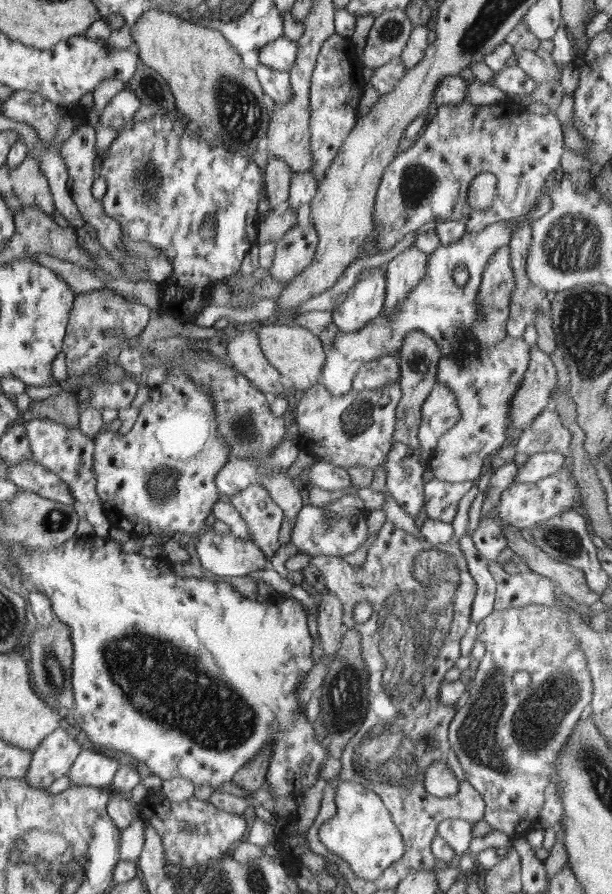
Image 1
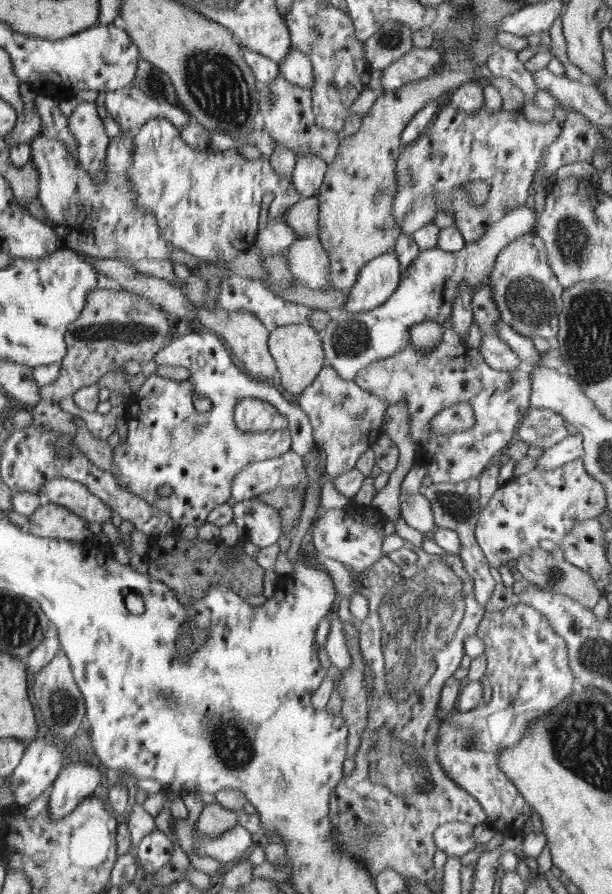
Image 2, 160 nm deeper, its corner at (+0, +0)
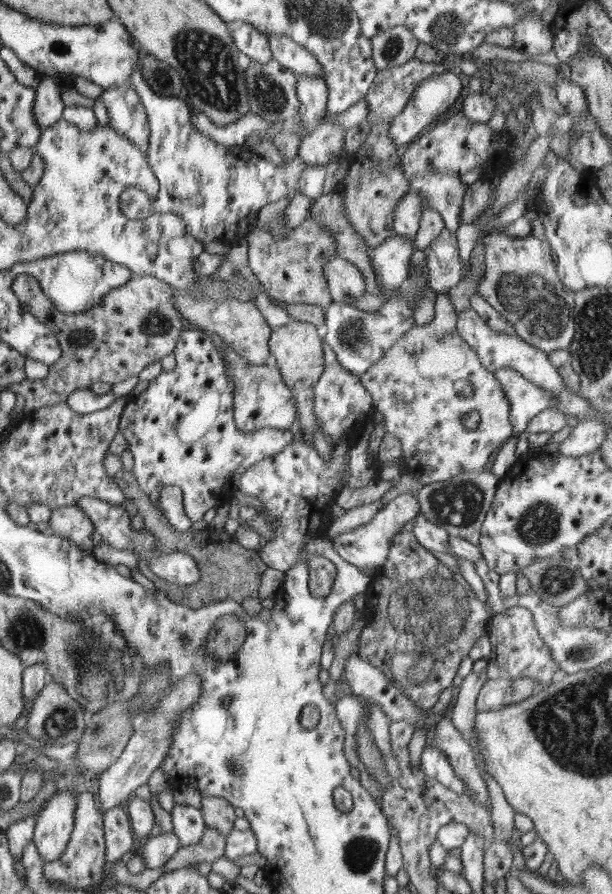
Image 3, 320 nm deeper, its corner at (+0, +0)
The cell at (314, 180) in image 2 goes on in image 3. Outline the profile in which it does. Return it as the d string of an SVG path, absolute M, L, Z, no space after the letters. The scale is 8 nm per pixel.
M322 121L316 129L301 139L299 154L311 165L324 166L338 160L344 146L345 130L337 124Z

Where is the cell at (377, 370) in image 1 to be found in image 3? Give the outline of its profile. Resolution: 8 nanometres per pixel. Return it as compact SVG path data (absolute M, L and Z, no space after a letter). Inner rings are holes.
M438 294L435 300L435 317L424 326L414 324L403 338L400 338L396 345L385 352L385 355L377 360L364 374L359 376L362 386L371 394L373 404L376 411L383 414L383 421L388 433L394 435L401 442L402 456L404 458L404 470L410 475L416 477L423 485L432 484L433 482L444 482L449 478L454 478L464 471L480 472L484 471L486 462L490 460L490 456L500 448L510 437L514 436L514 429L511 425L510 403L500 386L500 382L496 380L493 372L486 370L480 362L477 352L468 345L457 331L458 315L454 311L454 305L447 294ZM468 412L477 412L479 414L479 423L472 430L465 429L463 417Z

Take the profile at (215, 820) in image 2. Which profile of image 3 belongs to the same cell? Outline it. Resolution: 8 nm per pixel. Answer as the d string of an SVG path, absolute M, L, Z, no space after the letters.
M207 824L200 842L180 847L164 864L164 869L182 869L187 865L208 862L211 865L220 860L225 853L226 836L218 832L215 828L209 828Z

